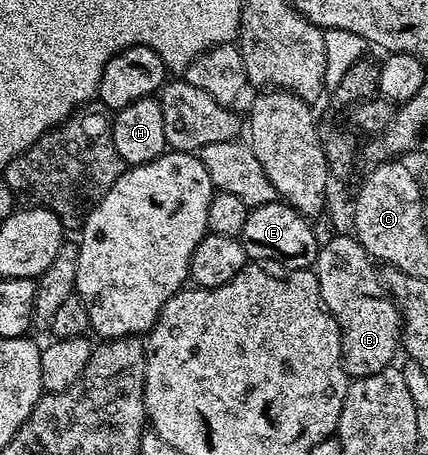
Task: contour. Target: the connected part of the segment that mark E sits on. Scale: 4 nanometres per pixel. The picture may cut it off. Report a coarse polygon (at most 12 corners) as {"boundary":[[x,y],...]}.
{"boundary":[[282,201],[250,208],[248,260],[314,268],[321,239]]}

